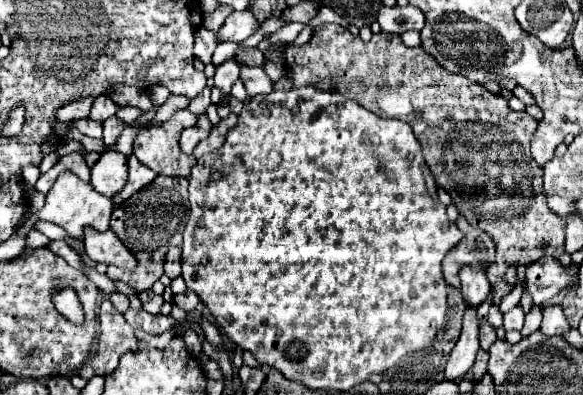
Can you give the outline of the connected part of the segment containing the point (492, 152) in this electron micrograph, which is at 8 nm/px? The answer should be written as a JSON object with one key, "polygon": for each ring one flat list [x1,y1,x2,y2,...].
{"polygon":[[322,24,314,30,308,44,294,48,286,46,286,64,290,68,294,86,316,86,320,90,338,90,344,96,360,100,364,108,380,118,398,118,410,124,418,138,426,164,434,174,438,186,442,186,456,204,458,212,476,228,488,232,496,242,492,264,486,266,486,276,492,284,488,300,482,304,500,304,502,296,510,294,510,286,504,282,508,264,532,264,544,256,556,256,564,252,564,228,566,220,558,218,546,204,542,188,542,168,530,154,530,136,536,130,536,120,526,112,516,112,508,102,484,90,480,84,468,82,460,74,444,70,426,50,408,48,396,34,374,34,370,42,362,42,346,28,336,24]]}

